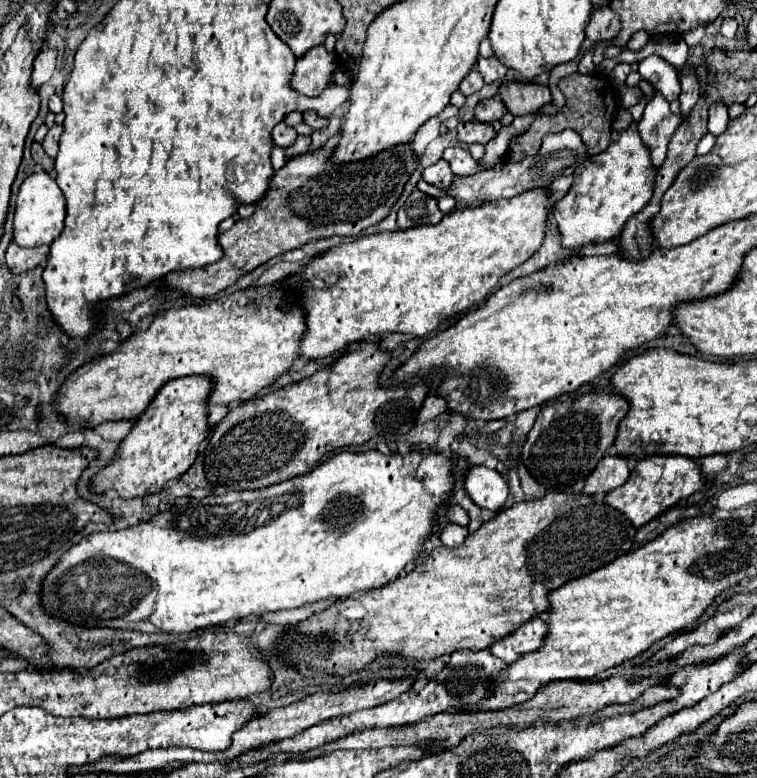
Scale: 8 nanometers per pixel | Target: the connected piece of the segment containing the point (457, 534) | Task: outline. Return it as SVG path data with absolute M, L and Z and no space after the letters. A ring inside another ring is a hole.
M441 522L441 532L439 532L439 540L443 546L447 548L455 548L459 546L465 538L467 538L469 530L467 526L459 526L455 522Z

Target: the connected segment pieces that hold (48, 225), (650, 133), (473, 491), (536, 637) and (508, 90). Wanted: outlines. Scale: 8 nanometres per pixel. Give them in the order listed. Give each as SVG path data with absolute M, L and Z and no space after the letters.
M33 172L25 178L17 194L15 206L15 222L13 222L13 240L19 246L43 246L51 244L63 230L65 220L65 198L57 182L47 172Z
M655 90L639 122L639 134L645 146L651 148L651 158L657 168L663 164L669 138L673 136L679 124L681 124L681 116L675 116L669 110L669 102Z
M471 466L465 474L465 490L479 508L497 512L509 494L509 486L497 470L487 466Z
M537 614L535 618L527 620L525 624L521 624L515 632L511 632L509 636L497 640L491 644L491 654L501 658L505 664L515 662L519 656L537 650L543 644L543 636L547 634L547 626L541 620L541 616Z
M505 82L499 88L499 96L513 116L537 112L543 104L551 102L549 86L537 82Z

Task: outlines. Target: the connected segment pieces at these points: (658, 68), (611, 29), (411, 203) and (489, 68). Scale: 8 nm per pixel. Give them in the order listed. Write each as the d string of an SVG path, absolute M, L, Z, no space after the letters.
M651 54L645 60L639 62L639 74L643 80L651 82L653 88L657 88L669 102L677 100L681 94L679 84L679 70L665 62L661 56Z
M601 6L601 8L593 8L591 16L589 16L589 24L587 24L587 38L591 42L597 40L611 40L615 34L619 32L619 16L609 8L609 6Z
M415 190L397 212L397 228L407 230L413 226L437 224L441 218L443 212L439 210L437 198L431 198L421 190Z
M479 56L477 66L479 66L479 72L483 74L483 78L485 78L487 84L489 84L489 82L503 80L503 78L505 78L505 72L507 72L507 68L505 68L495 56L491 56L491 58L483 58L483 56Z

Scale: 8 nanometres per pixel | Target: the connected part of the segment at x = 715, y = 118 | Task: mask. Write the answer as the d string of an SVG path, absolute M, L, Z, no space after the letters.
M717 102L709 108L709 132L719 136L721 132L725 132L727 128L727 122L729 122L729 116L727 116L727 106Z

